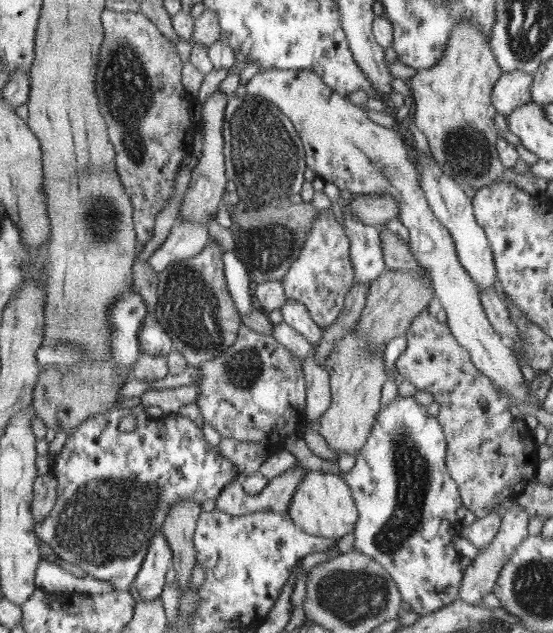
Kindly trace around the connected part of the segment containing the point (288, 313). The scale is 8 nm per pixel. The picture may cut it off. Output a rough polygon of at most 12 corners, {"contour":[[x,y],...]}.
{"contour":[[286,299],[285,324],[305,337],[314,350],[323,330],[301,301]]}

